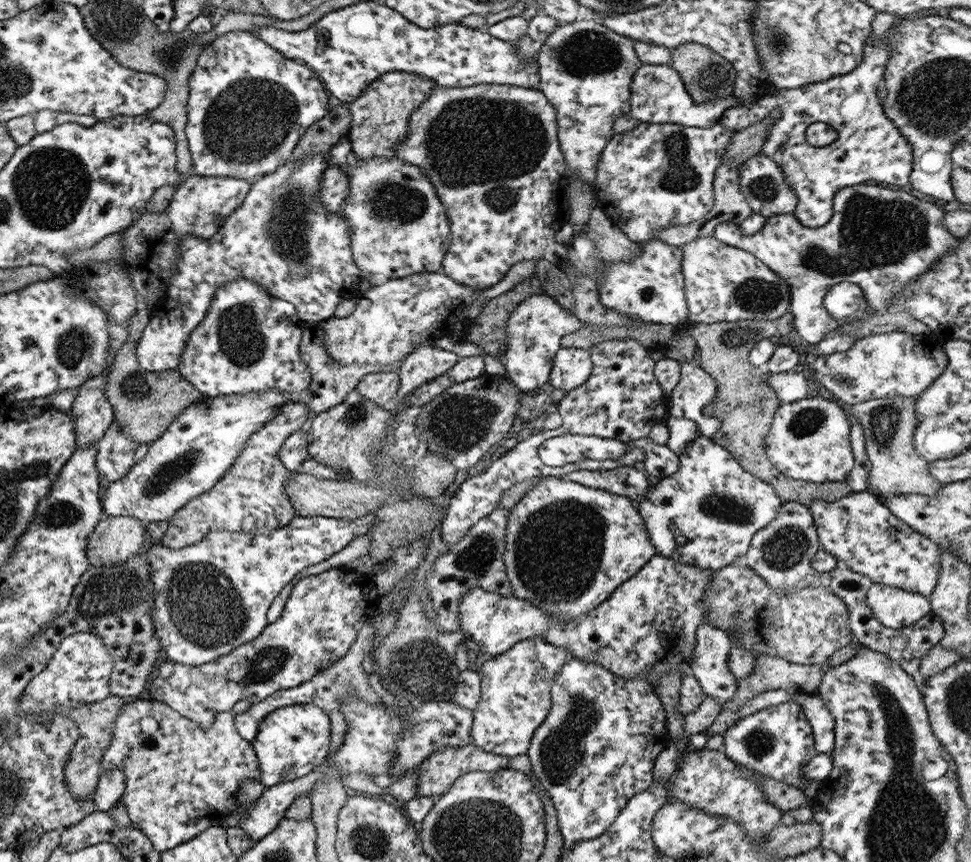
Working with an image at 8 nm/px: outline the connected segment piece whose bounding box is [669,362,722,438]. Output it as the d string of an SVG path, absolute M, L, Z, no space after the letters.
M682 363L681 378L669 397L669 413L672 417L694 421L700 435L711 438L720 430L722 421L714 415L704 415L706 406L716 398L716 381L698 366L698 363Z

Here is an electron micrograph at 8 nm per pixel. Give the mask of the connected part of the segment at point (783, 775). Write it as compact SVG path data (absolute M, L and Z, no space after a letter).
M792 699L738 719L724 731L721 751L734 762L760 773L764 778L795 786L810 801L817 793L820 782L806 781L801 776L802 767L817 755L812 732L813 728L806 719L802 705Z

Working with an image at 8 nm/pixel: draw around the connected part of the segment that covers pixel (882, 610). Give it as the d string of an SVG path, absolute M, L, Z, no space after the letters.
M872 584L866 596L874 618L894 631L907 630L931 612L929 597L892 586Z

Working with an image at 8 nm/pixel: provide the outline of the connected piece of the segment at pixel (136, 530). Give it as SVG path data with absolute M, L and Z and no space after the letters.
M130 516L100 520L88 538L86 555L94 566L114 566L140 553L148 543L146 524Z

